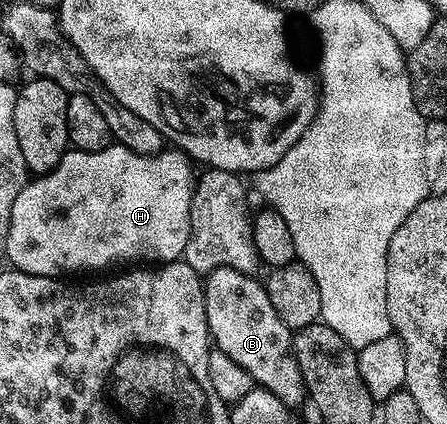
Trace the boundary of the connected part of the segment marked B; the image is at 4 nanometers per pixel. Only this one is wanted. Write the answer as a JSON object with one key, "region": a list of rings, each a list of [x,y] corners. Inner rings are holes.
{"region":[[[219,267],[206,274],[203,298],[207,308],[207,332],[214,348],[229,355],[237,367],[245,367],[256,386],[273,391],[281,403],[296,407],[305,401],[301,371],[291,352],[293,330],[279,318],[273,303],[269,303],[266,284],[258,276]]]}

